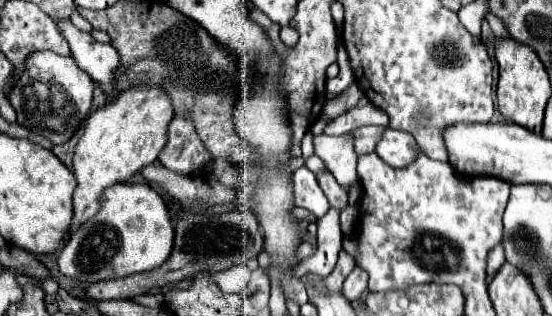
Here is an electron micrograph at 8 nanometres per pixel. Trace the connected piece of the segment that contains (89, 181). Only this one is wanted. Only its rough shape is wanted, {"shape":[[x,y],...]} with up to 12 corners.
{"shape":[[128,88],[90,114],[74,152],[66,238],[106,188],[158,158],[170,98]]}

